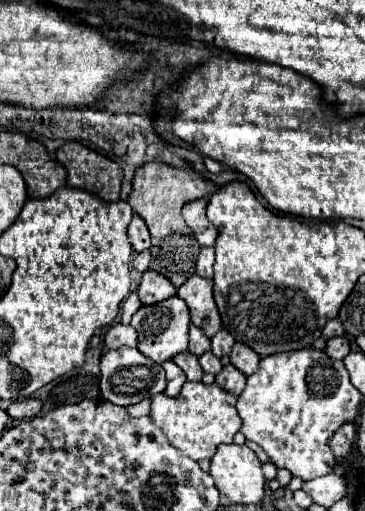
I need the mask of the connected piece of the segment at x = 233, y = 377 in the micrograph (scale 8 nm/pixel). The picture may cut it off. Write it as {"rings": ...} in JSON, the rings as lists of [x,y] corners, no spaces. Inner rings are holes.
{"rings":[[[229,364],[229,366],[223,366],[221,372],[215,376],[215,384],[225,388],[227,392],[239,396],[241,390],[245,388],[245,376],[235,366]]]}

